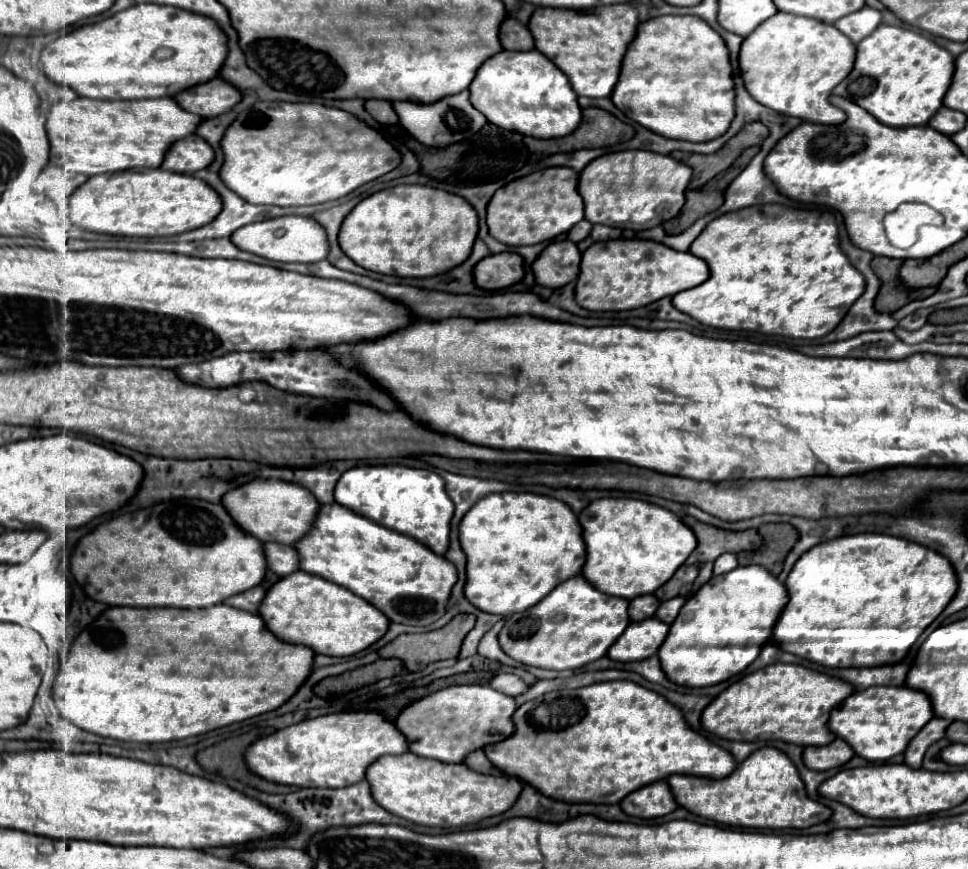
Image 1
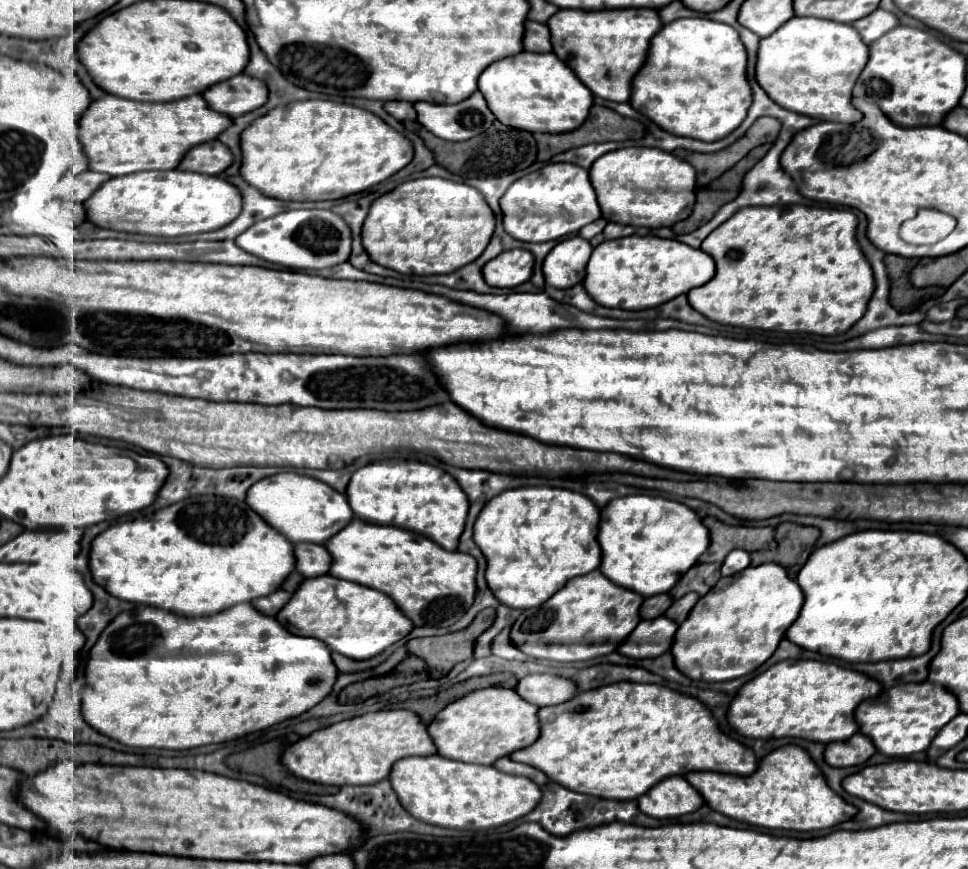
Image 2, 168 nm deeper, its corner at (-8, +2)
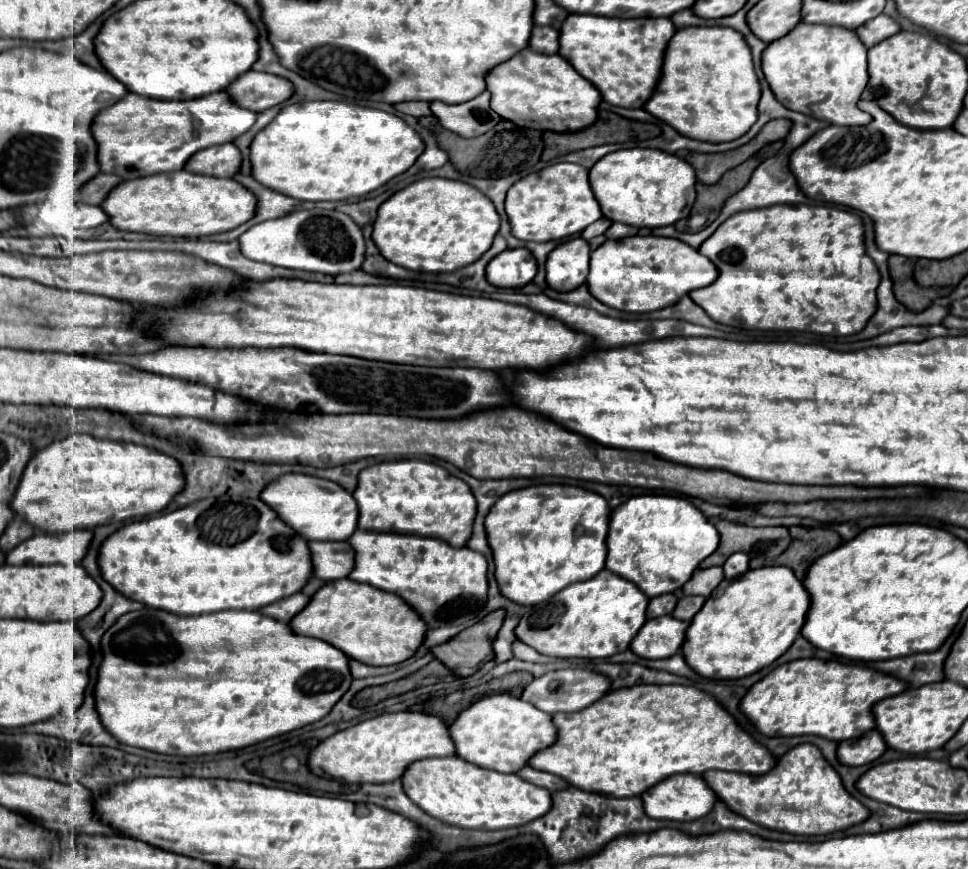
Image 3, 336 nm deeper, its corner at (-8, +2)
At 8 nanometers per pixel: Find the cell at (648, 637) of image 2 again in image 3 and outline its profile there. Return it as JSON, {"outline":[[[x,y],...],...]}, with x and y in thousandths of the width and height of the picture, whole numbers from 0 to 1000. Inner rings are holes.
{"outline":[[[693,708],[670,712],[654,733],[652,749],[664,758],[689,758],[701,749],[710,722],[712,717],[704,717]]]}

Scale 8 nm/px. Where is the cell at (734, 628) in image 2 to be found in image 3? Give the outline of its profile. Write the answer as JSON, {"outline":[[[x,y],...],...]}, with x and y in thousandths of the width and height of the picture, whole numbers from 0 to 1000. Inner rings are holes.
{"outline":[[[815,652],[774,655],[770,662],[763,662],[761,666],[745,669],[743,675],[735,682],[735,687],[730,687],[724,703],[712,717],[712,724],[708,728],[708,740],[704,742],[704,751],[710,765],[724,779],[730,781],[772,779],[796,765],[817,745],[817,740],[823,735],[832,717],[836,694],[838,694],[836,682]]]}

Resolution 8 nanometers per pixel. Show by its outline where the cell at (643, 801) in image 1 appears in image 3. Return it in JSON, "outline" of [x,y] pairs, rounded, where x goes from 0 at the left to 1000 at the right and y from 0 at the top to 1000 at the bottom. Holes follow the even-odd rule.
{"outline":[[[701,890],[693,892],[691,896],[679,901],[670,910],[662,915],[666,936],[675,942],[693,942],[693,945],[716,945],[726,938],[730,938],[739,924],[739,913],[730,906],[730,901],[724,896],[724,892],[716,890]]]}

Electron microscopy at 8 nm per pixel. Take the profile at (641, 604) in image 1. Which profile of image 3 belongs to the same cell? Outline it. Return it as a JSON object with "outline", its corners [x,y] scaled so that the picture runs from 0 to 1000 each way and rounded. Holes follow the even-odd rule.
{"outline":[[[695,682],[675,687],[675,689],[670,689],[670,703],[668,703],[668,712],[683,710],[683,708],[693,708],[697,696],[699,696],[699,687],[697,687]]]}

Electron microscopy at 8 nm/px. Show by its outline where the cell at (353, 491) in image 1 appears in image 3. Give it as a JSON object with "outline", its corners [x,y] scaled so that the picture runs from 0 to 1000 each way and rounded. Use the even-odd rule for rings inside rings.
{"outline":[[[435,528],[398,530],[375,540],[365,572],[371,581],[371,609],[451,618],[468,629],[482,625],[493,588],[491,572],[480,554],[468,549],[456,535]]]}

